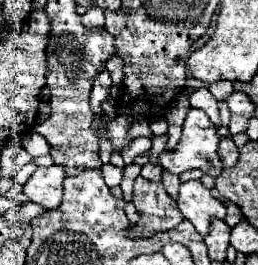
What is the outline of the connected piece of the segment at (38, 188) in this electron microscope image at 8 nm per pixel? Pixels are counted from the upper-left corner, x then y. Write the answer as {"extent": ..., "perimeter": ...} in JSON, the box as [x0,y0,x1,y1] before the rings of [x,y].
{"extent":[24,164,66,210],"perimeter":[[[54,164],[50,168],[36,168],[36,172],[26,182],[24,192],[30,198],[30,202],[36,202],[46,210],[56,210],[62,202],[64,178],[66,174],[62,166]]]}

